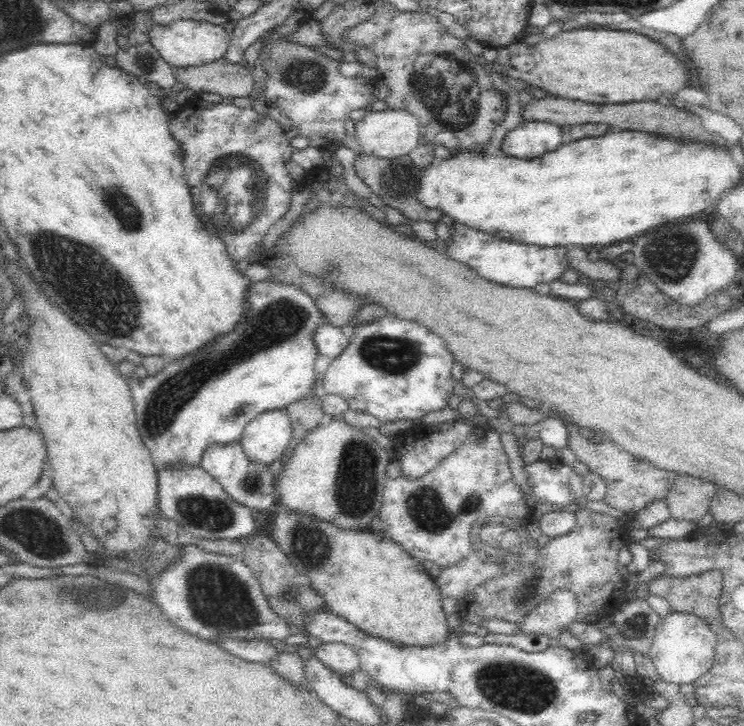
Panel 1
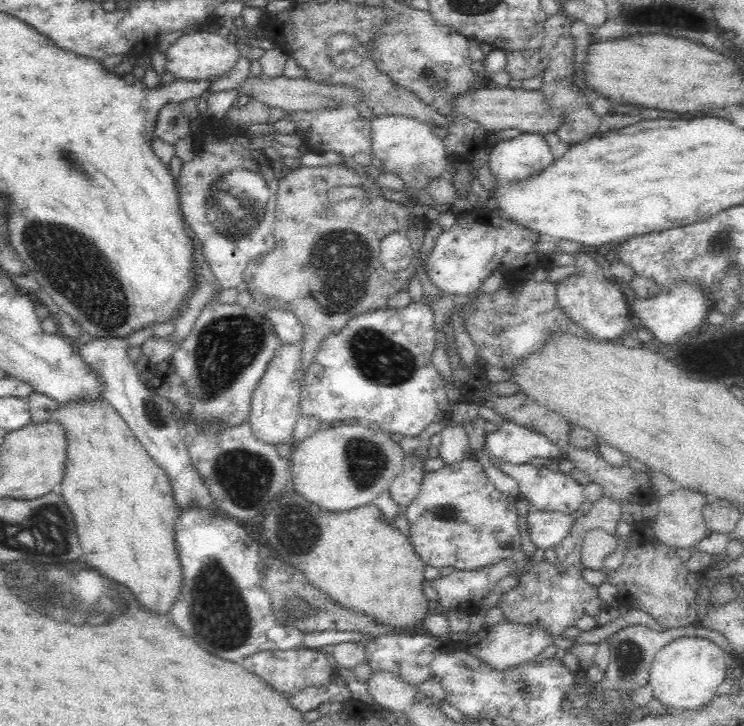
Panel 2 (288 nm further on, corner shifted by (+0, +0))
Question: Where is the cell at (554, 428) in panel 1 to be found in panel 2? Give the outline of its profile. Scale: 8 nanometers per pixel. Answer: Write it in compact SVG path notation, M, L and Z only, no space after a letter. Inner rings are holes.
M502 422L500 428L492 434L486 436L486 446L484 446L486 452L480 452L476 454L474 458L484 466L484 472L488 474L488 478L492 480L492 484L496 484L496 488L504 494L510 494L510 496L518 496L520 494L520 488L518 484L514 482L512 476L508 476L506 472L500 470L502 464L530 464L534 458L542 458L542 460L562 460L562 450L552 444L544 434L540 432L532 432L530 428L524 428L524 426L518 426L518 424L512 424L512 422Z

